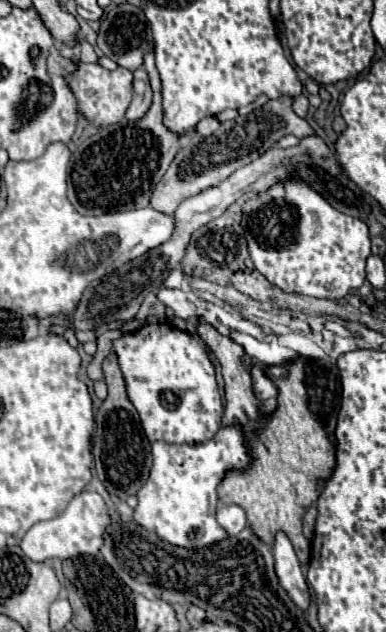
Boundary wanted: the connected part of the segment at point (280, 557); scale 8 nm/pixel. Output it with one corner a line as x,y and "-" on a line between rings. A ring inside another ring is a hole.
279,531
275,535
275,541
271,545
271,553
273,553
273,559
275,559
275,573
279,577
279,583
283,585
283,589
289,593
289,597
301,609
307,609
309,607
307,581
301,573
297,555
293,551
293,545
283,531

